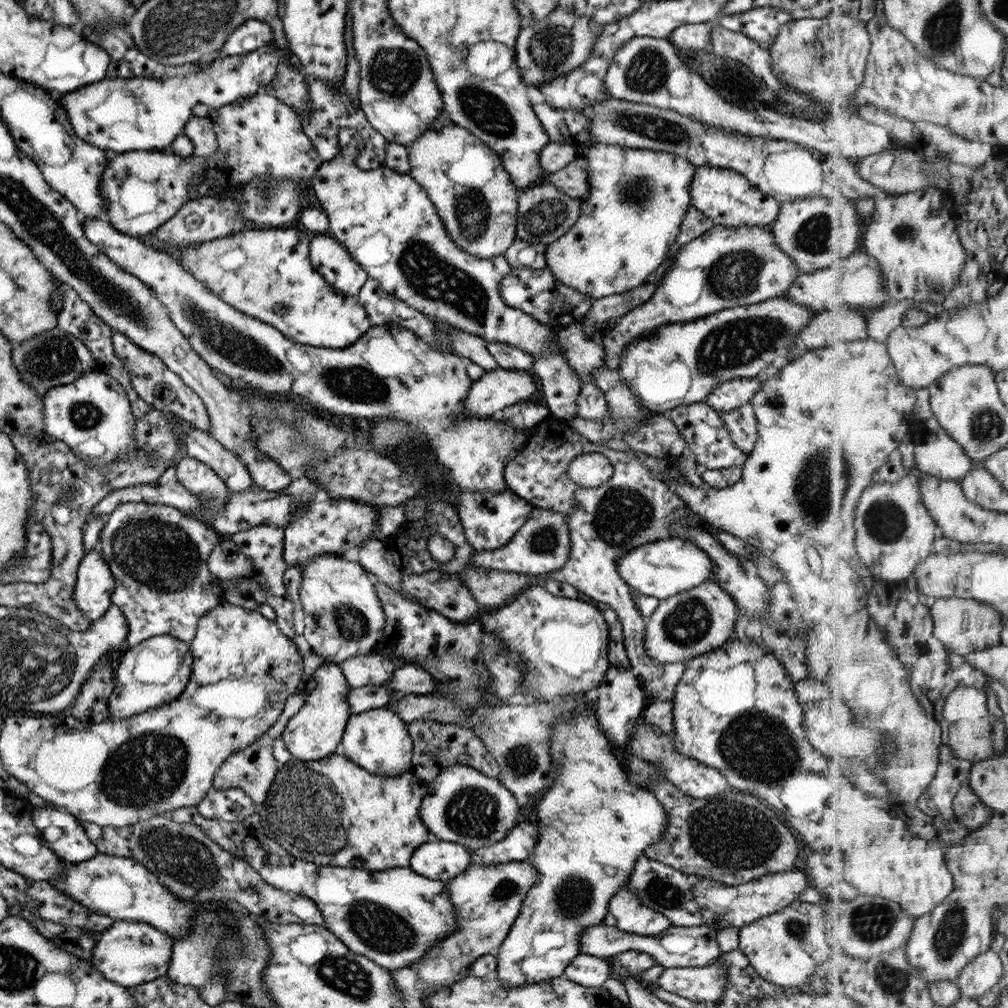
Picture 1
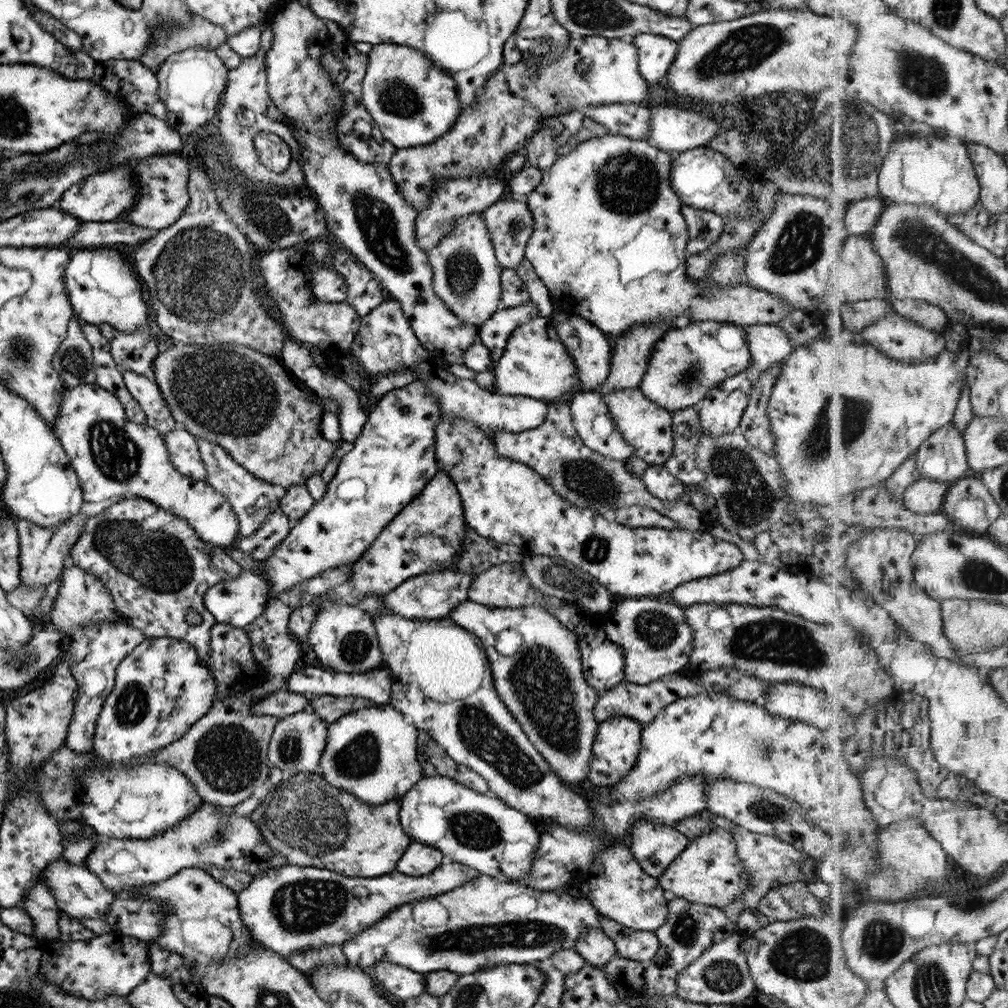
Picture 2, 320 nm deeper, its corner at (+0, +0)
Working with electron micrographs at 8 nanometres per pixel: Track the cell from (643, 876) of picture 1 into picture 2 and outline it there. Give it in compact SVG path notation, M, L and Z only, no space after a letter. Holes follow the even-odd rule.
M666 893L668 917L654 930L659 946L656 953L644 964L642 978L647 992L658 997L673 995L677 973L691 964L706 948L722 938L738 932L735 924L728 920L723 911L716 907L689 902L680 896Z

